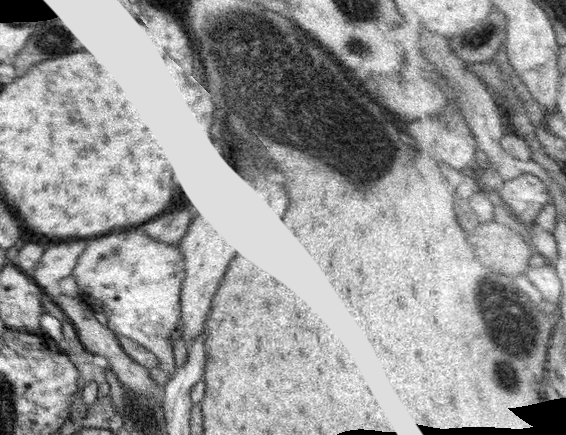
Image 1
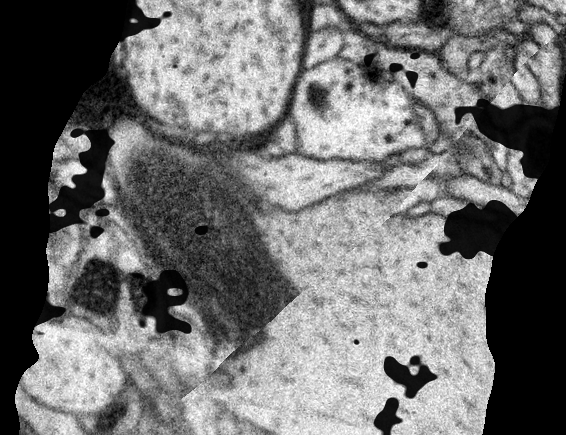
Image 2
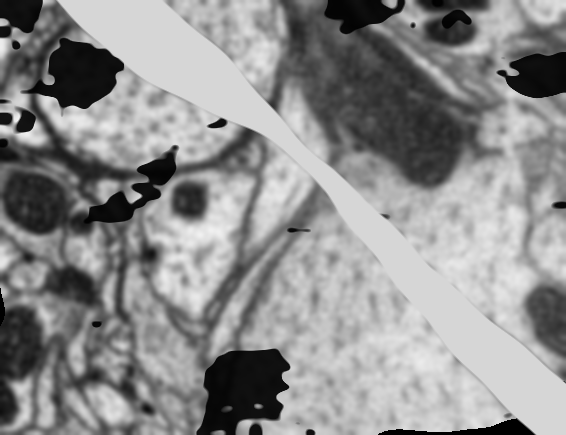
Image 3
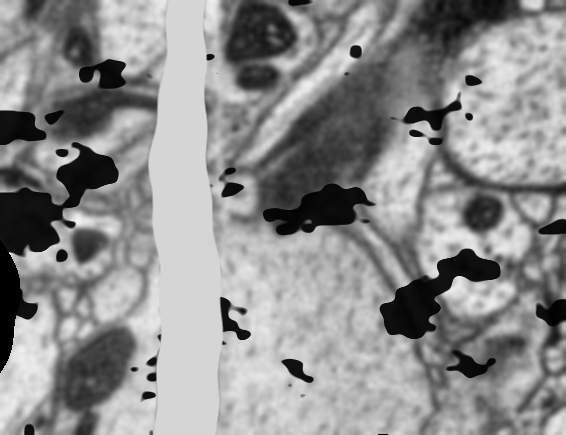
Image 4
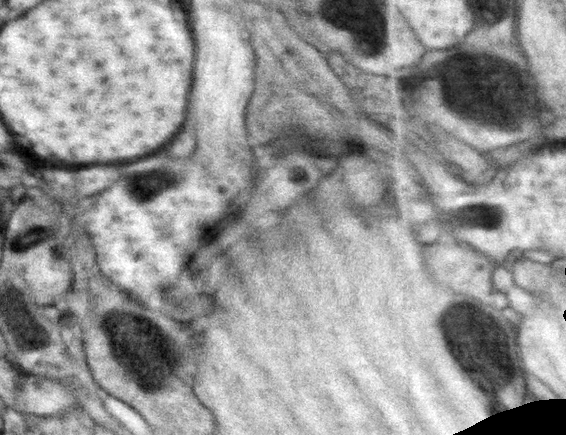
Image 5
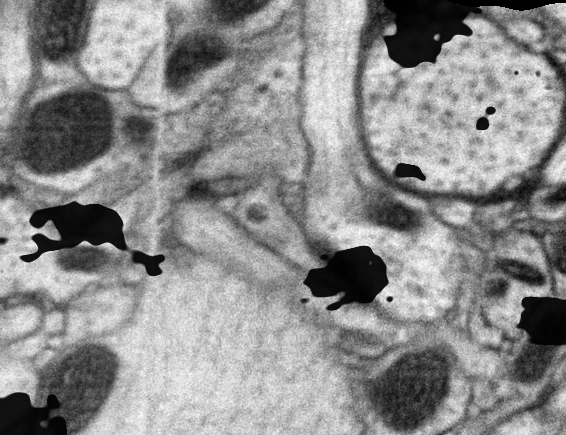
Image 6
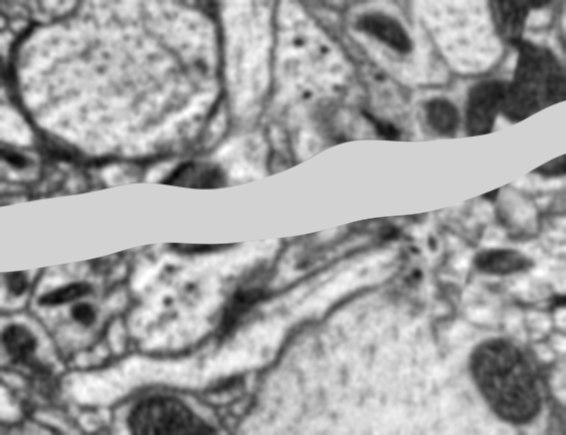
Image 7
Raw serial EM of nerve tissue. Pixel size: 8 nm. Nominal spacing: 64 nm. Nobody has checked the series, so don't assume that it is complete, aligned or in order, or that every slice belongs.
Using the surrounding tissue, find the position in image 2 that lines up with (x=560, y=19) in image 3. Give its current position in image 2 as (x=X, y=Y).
(x=115, y=399)

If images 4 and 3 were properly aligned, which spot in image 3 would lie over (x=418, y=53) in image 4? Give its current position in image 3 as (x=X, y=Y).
(x=308, y=9)

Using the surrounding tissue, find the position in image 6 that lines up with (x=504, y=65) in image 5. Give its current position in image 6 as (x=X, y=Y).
(x=49, y=106)

